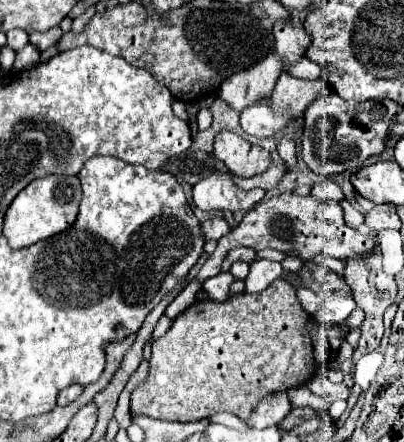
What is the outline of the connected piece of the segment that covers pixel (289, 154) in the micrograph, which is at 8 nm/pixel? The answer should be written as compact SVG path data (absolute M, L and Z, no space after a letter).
M291 137L281 139L281 141L279 141L277 151L279 151L279 157L287 163L287 165L285 165L287 169L295 167L295 163L297 163L297 157L295 157L295 141L293 141Z

